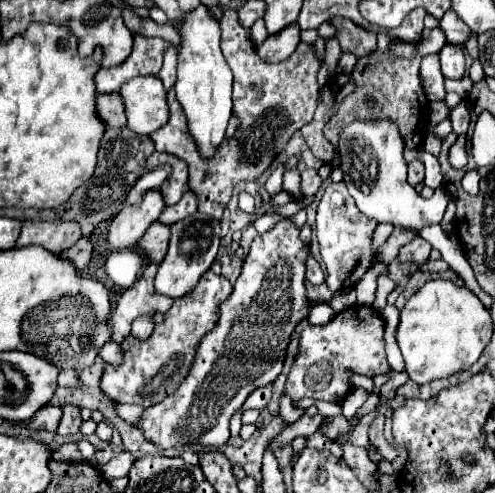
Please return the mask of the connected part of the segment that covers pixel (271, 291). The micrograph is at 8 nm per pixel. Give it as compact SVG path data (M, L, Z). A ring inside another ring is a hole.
M287 220L279 222L275 228L265 234L259 234L253 240L251 250L243 262L241 274L233 286L233 292L221 304L221 314L215 328L201 340L187 378L181 382L175 394L167 396L159 404L153 404L153 408L147 408L143 420L137 422L137 426L145 432L147 440L163 448L187 442L199 442L205 446L219 448L229 440L229 418L235 410L243 406L243 402L255 388L271 384L281 374L291 334L295 332L297 324L309 316L311 304L305 290L307 254L309 246L301 242L299 230Z

